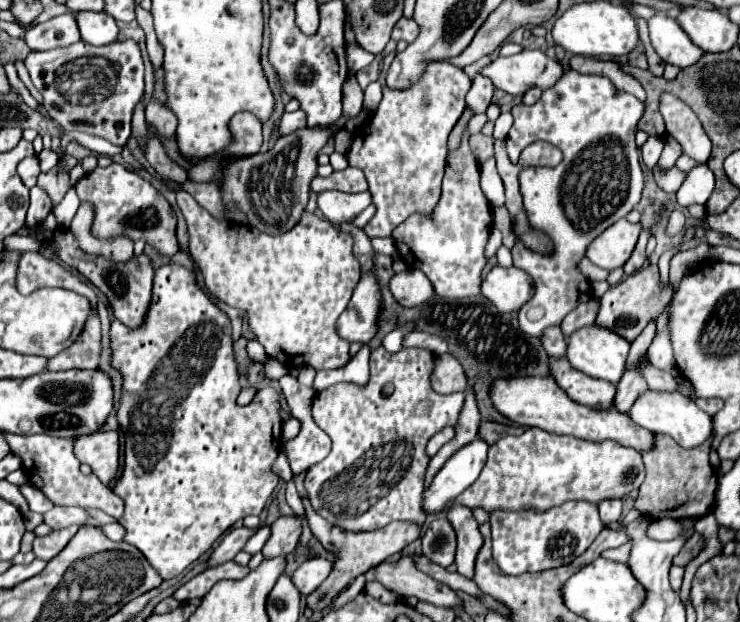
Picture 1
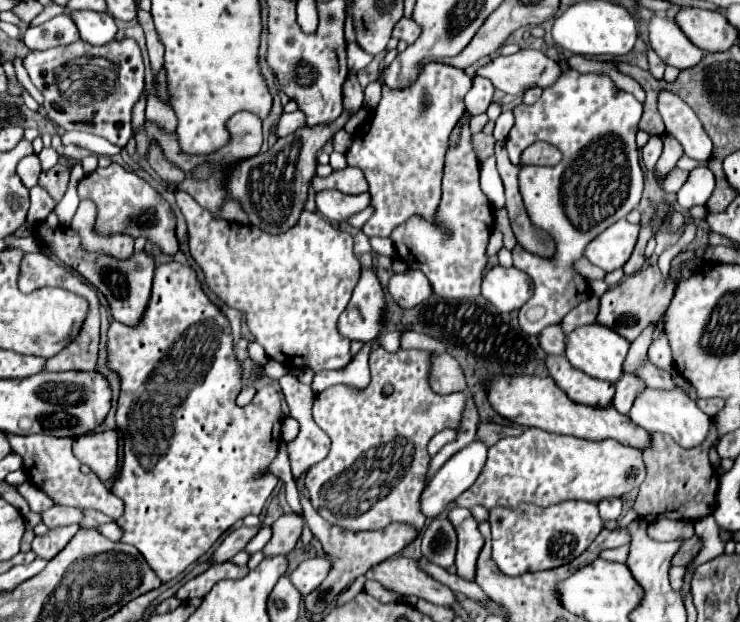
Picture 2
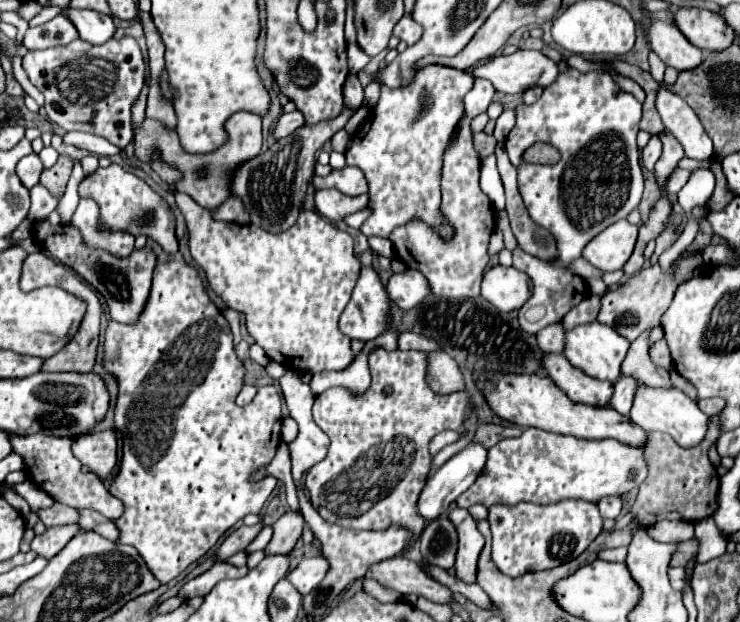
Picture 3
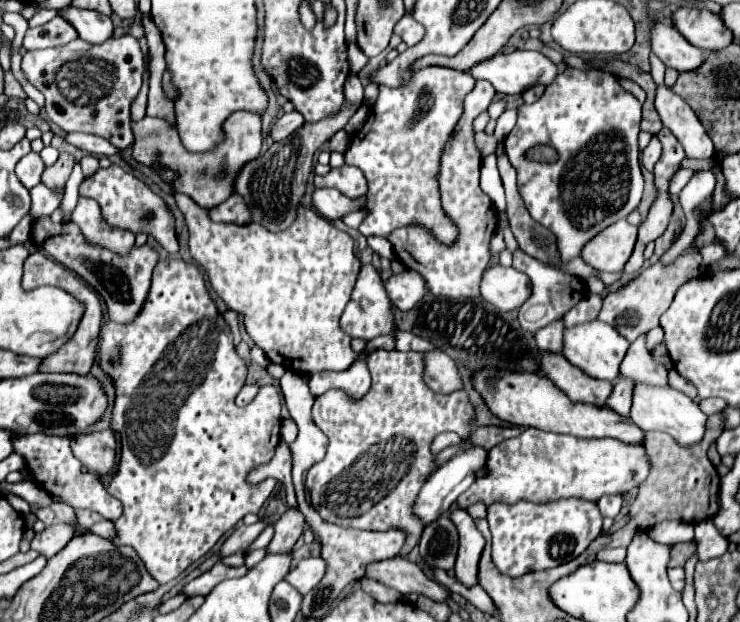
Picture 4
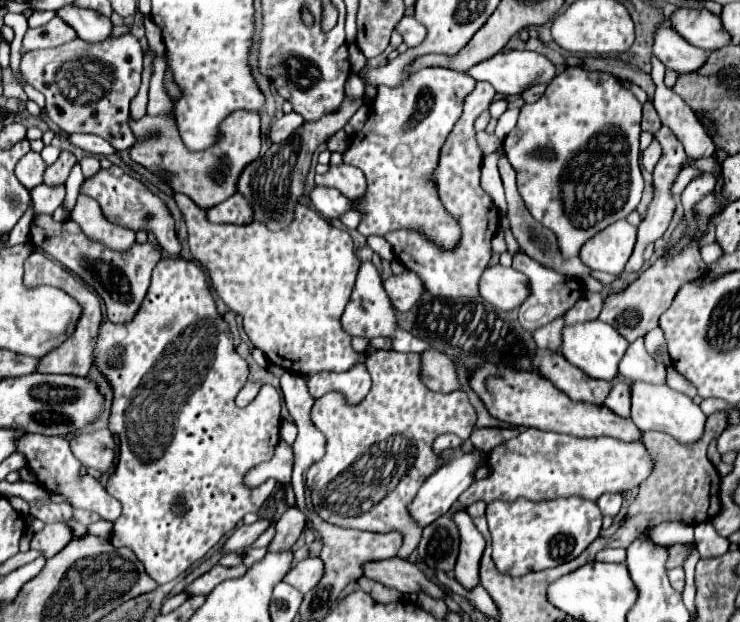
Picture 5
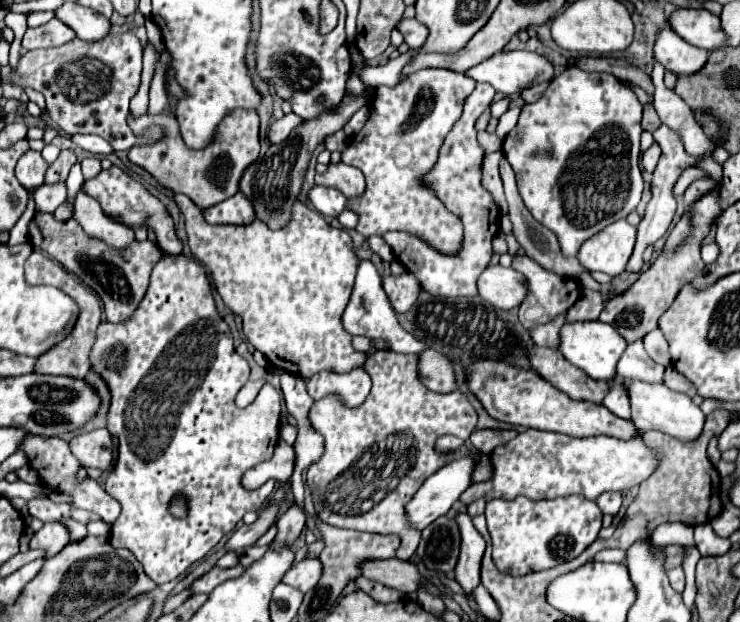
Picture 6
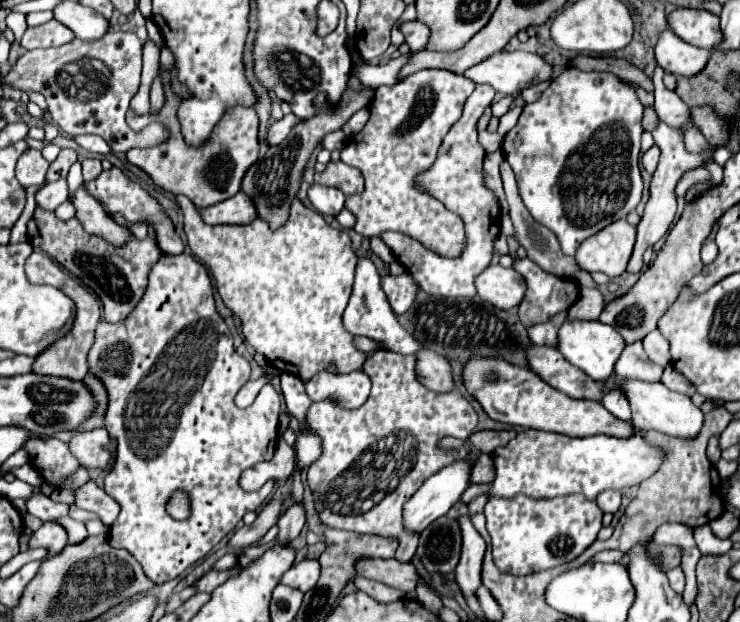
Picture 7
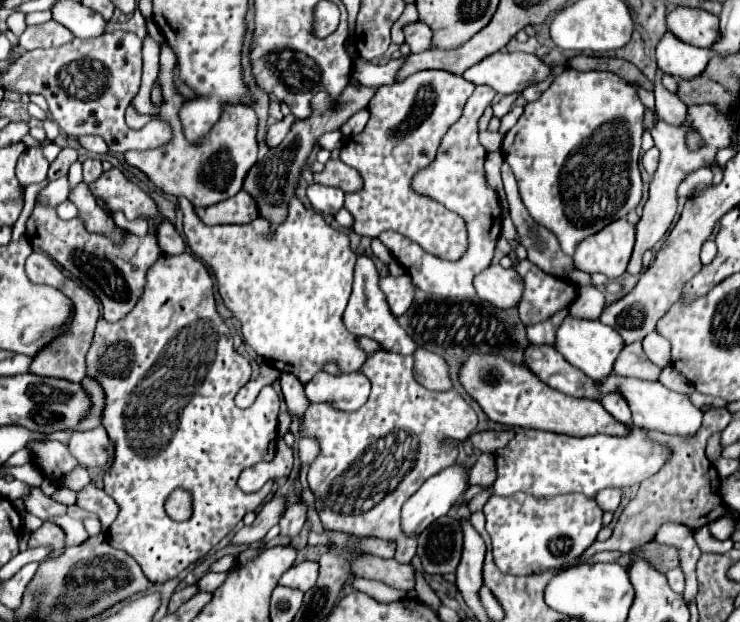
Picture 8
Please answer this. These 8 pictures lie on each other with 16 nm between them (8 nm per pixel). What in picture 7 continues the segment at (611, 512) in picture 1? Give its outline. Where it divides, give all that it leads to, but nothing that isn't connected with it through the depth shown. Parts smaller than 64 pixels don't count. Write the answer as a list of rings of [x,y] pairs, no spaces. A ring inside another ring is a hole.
[[[604,490],[600,496],[596,496],[596,504],[602,508],[602,512],[616,512],[620,508],[620,490]]]

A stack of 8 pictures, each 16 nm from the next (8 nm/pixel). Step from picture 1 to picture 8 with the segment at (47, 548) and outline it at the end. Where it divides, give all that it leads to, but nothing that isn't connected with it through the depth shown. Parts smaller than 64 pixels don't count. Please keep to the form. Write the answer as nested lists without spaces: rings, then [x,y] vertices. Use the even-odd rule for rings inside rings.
[[[44,522],[38,530],[34,530],[30,534],[30,540],[28,540],[30,548],[46,546],[46,544],[54,546],[54,550],[60,550],[64,546],[64,532],[62,532],[62,528],[58,528],[52,522]]]

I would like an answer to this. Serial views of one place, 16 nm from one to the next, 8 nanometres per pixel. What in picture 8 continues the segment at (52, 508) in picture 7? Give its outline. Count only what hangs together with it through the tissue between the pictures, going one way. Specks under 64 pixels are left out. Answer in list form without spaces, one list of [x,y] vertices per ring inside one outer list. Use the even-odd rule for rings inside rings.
[[[32,486],[26,496],[22,496],[22,502],[26,506],[26,512],[30,512],[30,514],[42,518],[42,520],[46,520],[48,516],[66,514],[66,506],[64,504],[60,504],[60,502],[48,498],[48,496],[44,496],[42,490],[36,488],[36,486]]]

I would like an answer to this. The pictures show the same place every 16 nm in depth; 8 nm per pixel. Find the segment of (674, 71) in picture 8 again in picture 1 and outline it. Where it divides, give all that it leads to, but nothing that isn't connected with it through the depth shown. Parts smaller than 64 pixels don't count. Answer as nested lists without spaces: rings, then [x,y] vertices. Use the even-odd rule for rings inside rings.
[[[656,14],[648,20],[650,28],[650,42],[656,50],[656,54],[672,66],[688,68],[694,66],[702,58],[702,50],[688,40],[686,32],[676,24],[674,18]]]

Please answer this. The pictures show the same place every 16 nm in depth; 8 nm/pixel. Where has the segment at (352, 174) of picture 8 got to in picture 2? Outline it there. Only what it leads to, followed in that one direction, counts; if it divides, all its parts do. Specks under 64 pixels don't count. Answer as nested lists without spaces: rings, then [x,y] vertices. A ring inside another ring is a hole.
[[[346,166],[344,170],[334,170],[326,178],[316,176],[312,180],[312,186],[314,186],[316,192],[334,188],[334,190],[340,190],[344,194],[360,194],[360,192],[368,190],[368,182],[366,182],[362,170],[360,168],[352,168],[352,166]]]

